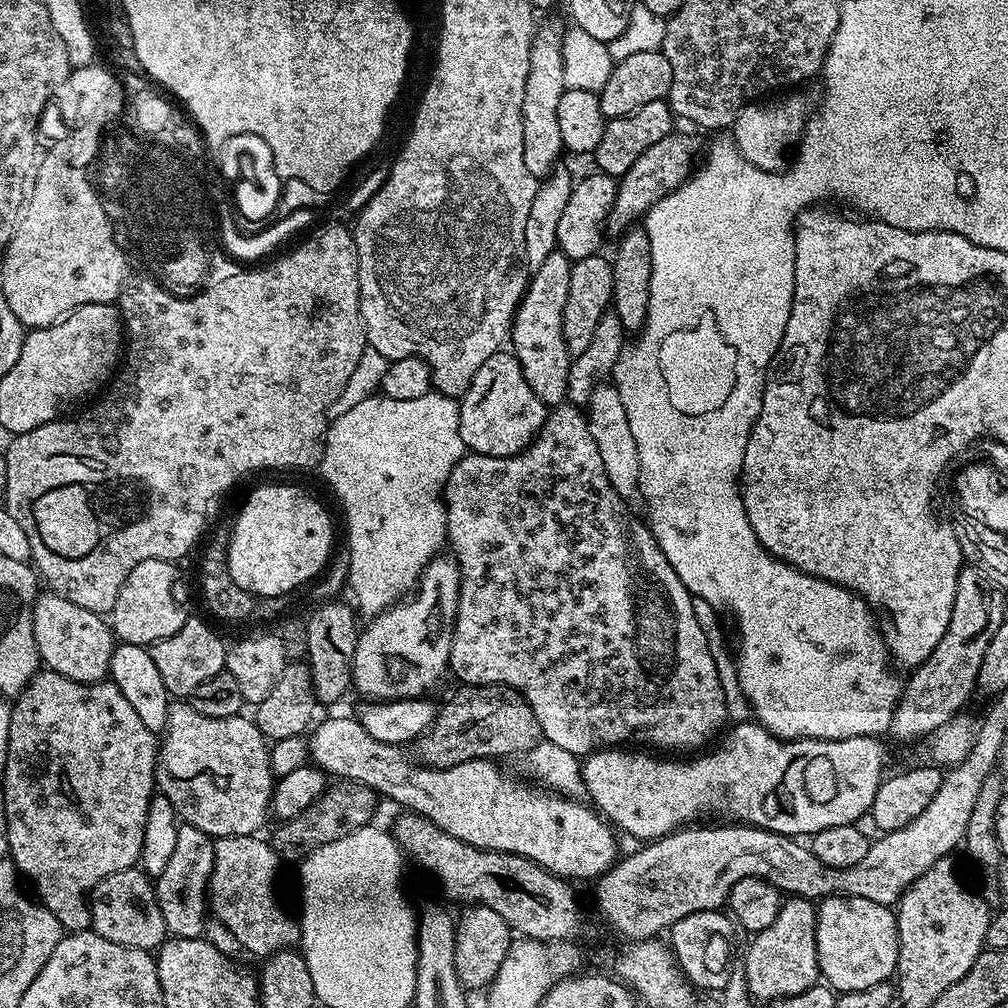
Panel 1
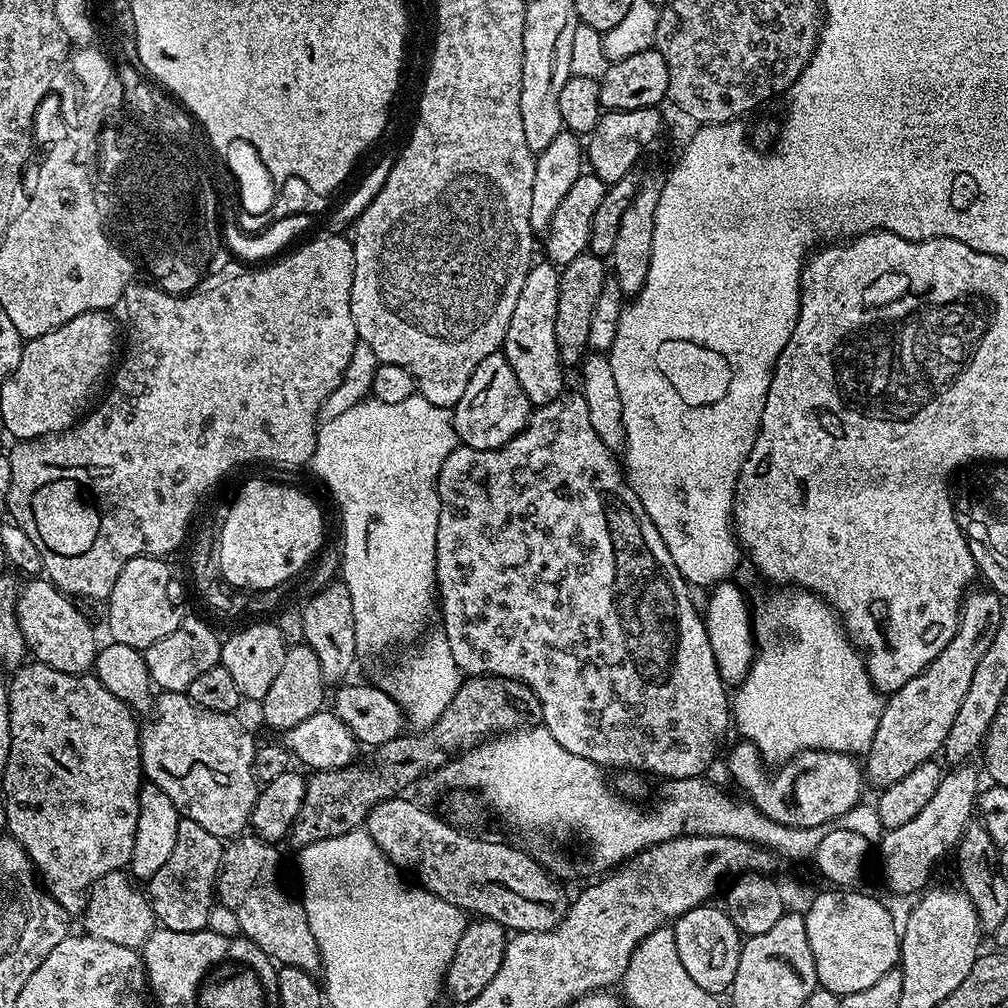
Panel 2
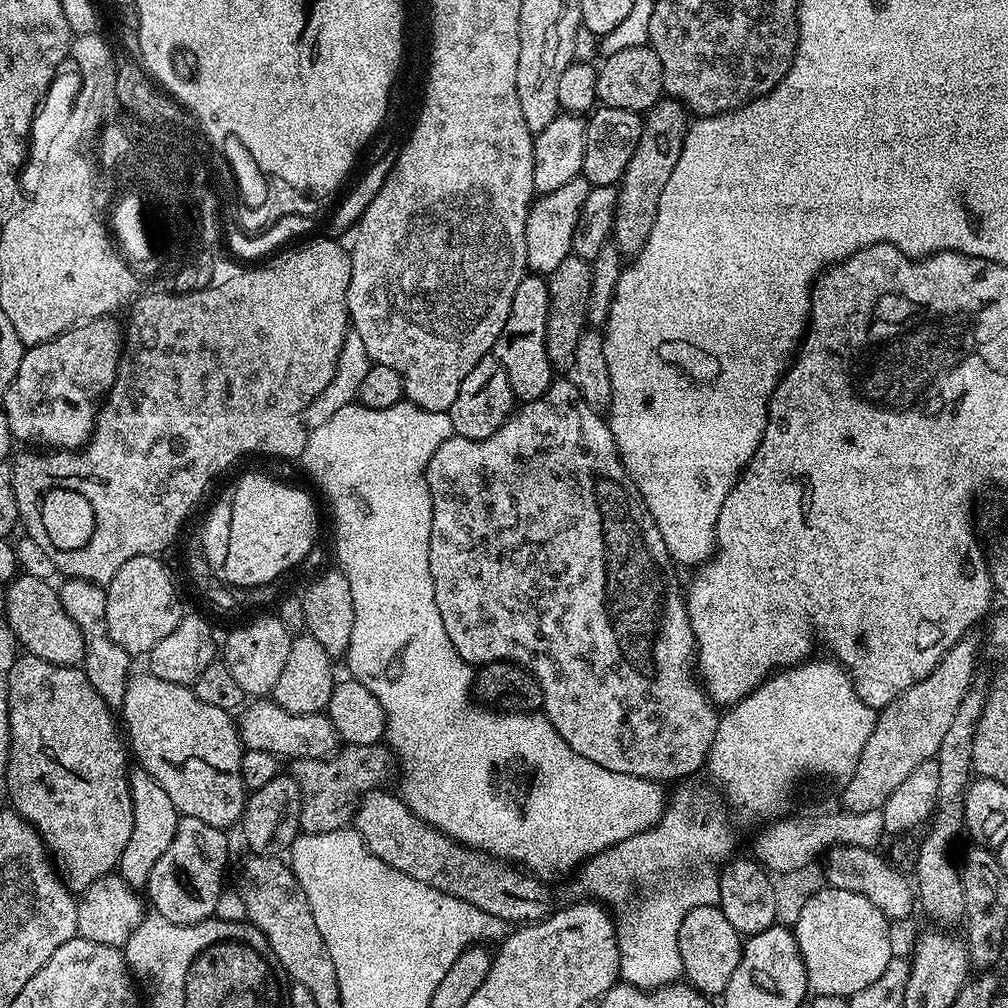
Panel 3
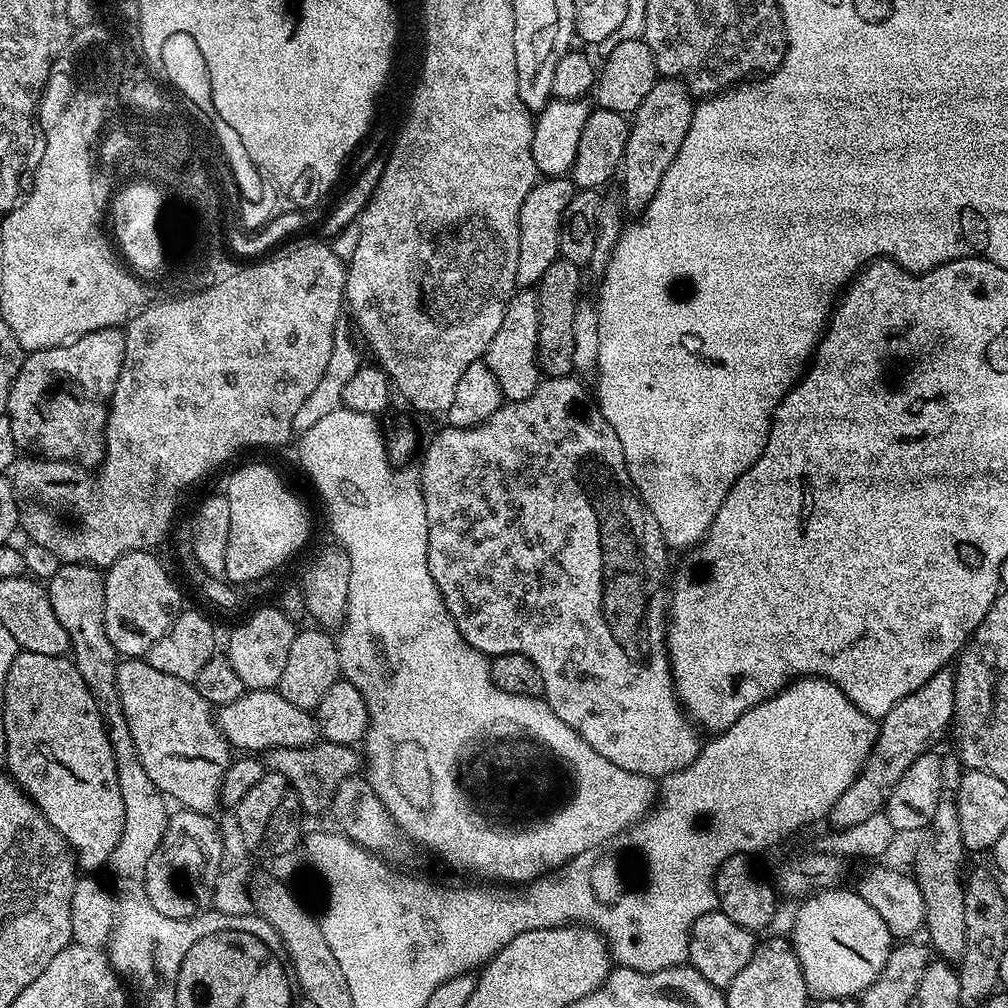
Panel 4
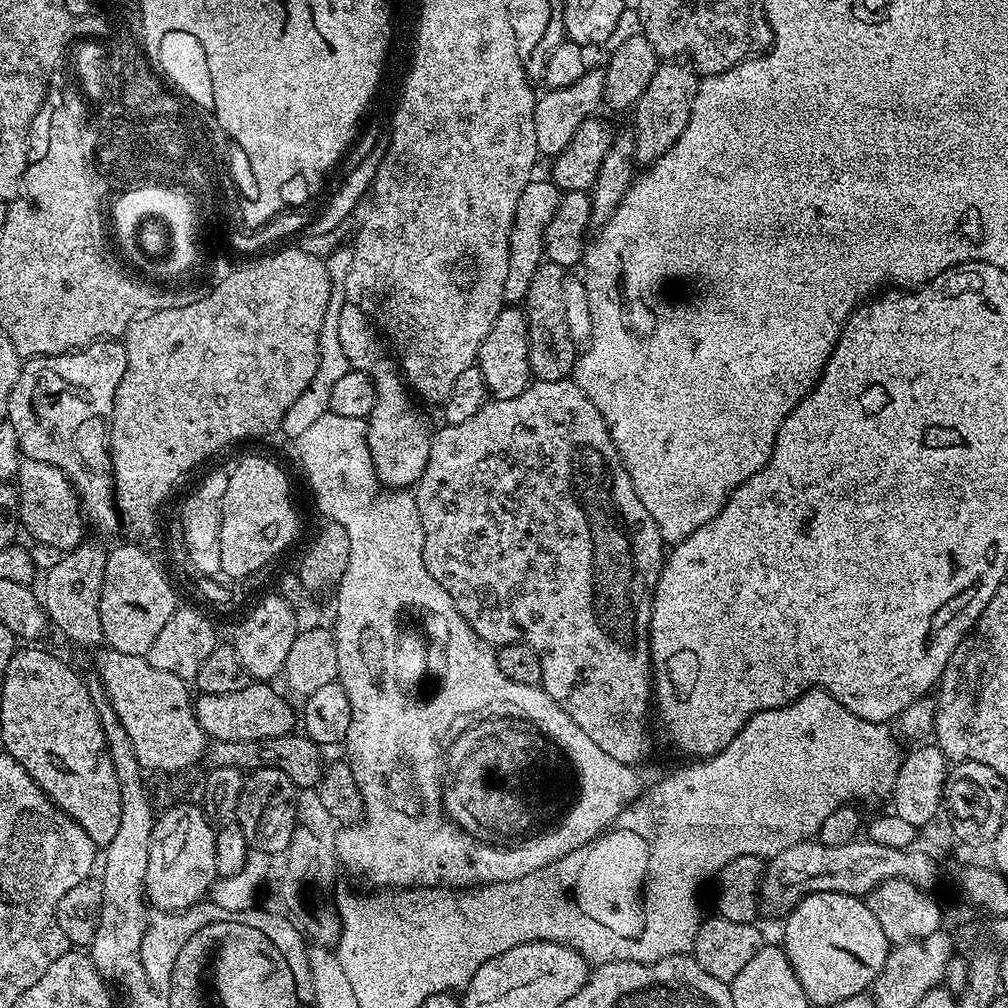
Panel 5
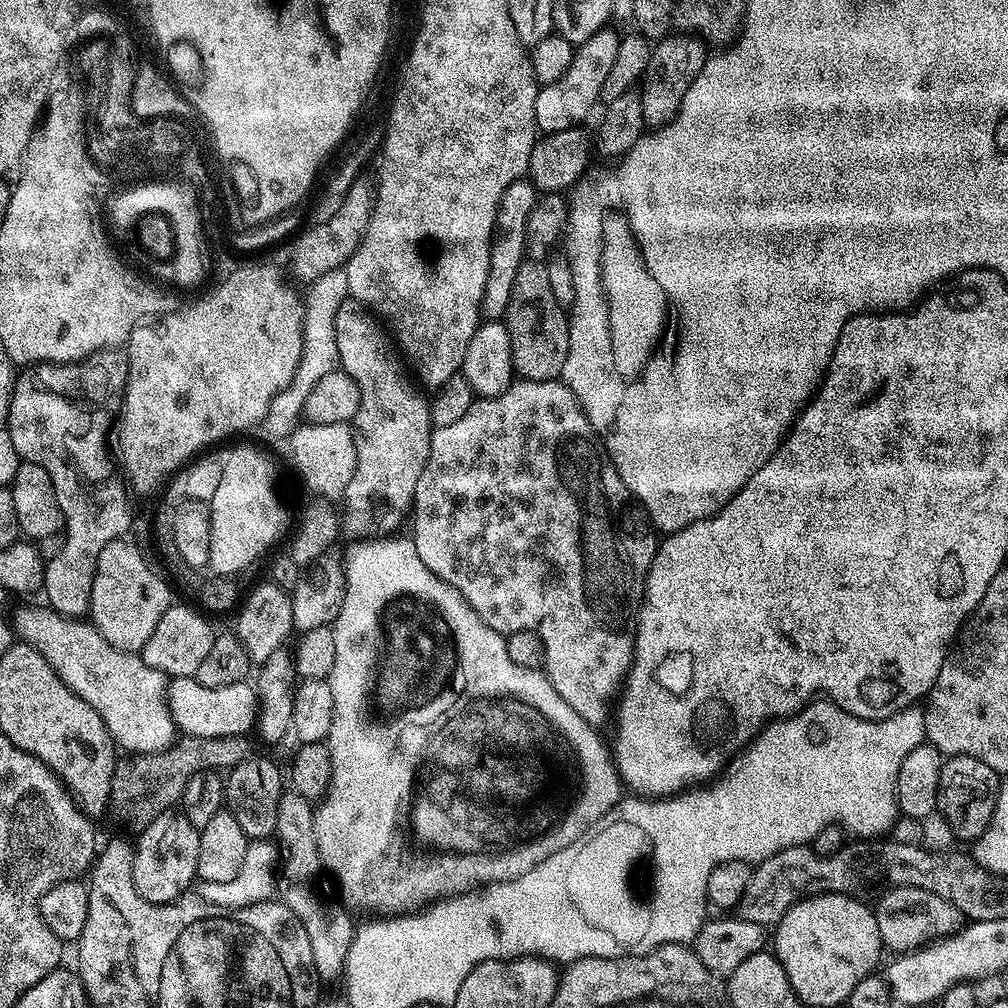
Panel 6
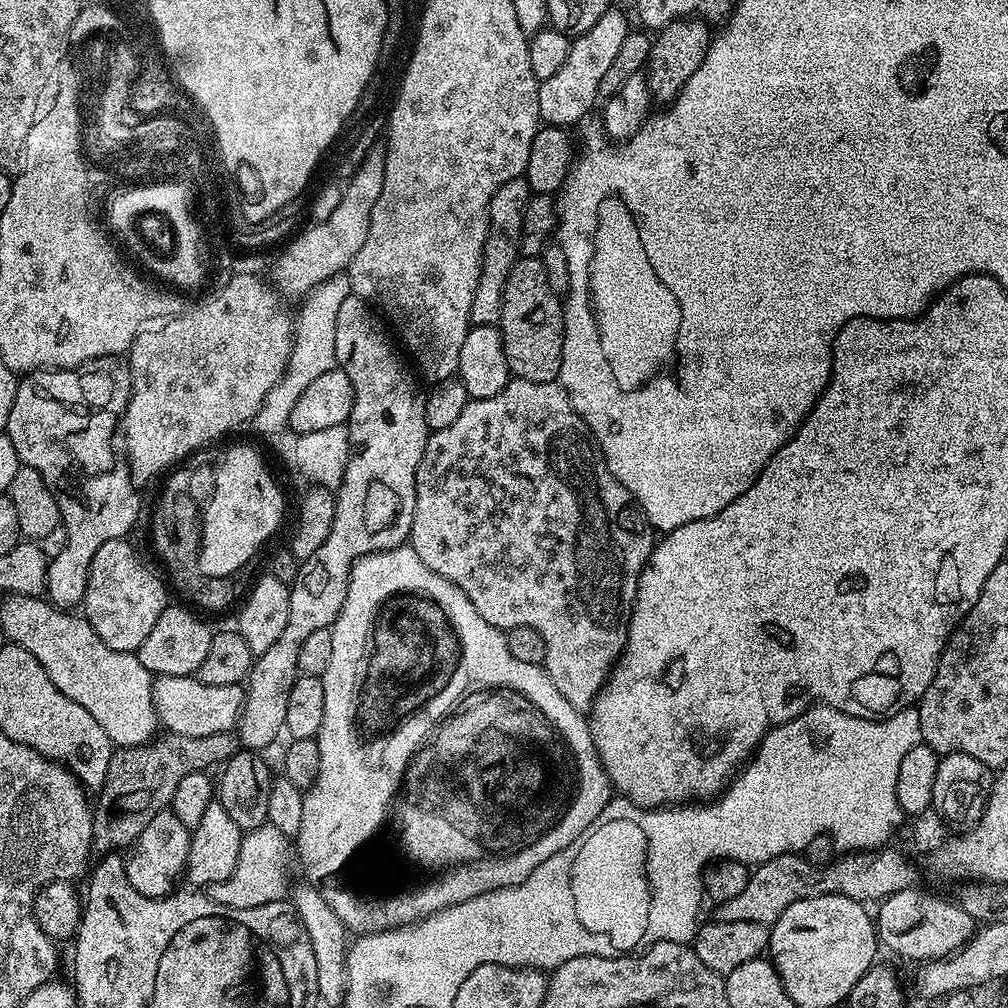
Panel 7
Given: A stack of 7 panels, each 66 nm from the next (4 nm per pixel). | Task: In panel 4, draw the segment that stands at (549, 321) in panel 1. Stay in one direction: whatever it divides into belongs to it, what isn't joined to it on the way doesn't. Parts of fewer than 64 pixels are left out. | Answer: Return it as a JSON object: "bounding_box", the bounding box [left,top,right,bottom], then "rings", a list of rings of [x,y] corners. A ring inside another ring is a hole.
{"bounding_box":[486,290,542,401],"rings":[[[532,290],[513,292],[502,318],[502,326],[498,326],[498,334],[494,334],[494,342],[490,342],[486,353],[487,366],[498,378],[498,386],[505,401],[530,398],[530,394],[534,394],[534,390],[540,385],[542,369],[538,355],[539,325],[537,293]]]}

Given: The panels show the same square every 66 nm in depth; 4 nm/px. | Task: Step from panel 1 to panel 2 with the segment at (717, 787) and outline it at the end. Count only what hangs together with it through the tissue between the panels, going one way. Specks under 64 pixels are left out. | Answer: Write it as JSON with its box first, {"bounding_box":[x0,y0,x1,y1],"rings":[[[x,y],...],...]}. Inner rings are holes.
{"bounding_box":[728,742,866,826],"rings":[[[740,742],[728,756],[728,772],[745,792],[743,795],[766,817],[786,826],[831,825],[861,803],[860,791],[866,788],[866,777],[857,757],[847,752],[799,752],[779,765],[773,776],[767,776],[760,767],[760,751],[753,744]]]}

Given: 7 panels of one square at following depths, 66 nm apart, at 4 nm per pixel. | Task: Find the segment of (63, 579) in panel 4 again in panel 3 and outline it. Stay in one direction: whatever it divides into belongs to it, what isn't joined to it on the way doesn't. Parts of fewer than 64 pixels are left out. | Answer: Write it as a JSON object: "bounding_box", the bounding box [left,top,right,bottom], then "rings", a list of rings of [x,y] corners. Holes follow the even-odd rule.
{"bounding_box":[58,578,134,709],"rings":[[[68,578],[63,582],[65,584],[59,585],[58,588],[62,610],[66,610],[66,614],[70,614],[70,618],[74,618],[78,630],[82,630],[84,635],[82,667],[86,678],[90,678],[90,686],[94,686],[94,690],[98,690],[98,698],[102,698],[102,702],[106,702],[109,708],[123,709],[126,686],[129,675],[133,671],[134,660],[126,650],[122,650],[122,646],[118,646],[118,642],[114,642],[108,636],[108,627],[106,626],[107,591],[101,585],[93,584],[90,580]]]}

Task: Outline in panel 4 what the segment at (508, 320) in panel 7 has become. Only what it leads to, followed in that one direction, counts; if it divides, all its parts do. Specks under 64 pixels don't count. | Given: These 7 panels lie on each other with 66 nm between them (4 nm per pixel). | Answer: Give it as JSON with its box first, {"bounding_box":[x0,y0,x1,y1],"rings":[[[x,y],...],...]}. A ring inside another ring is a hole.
{"bounding_box":[538,258,582,377],"rings":[[[557,258],[546,270],[538,285],[538,307],[540,325],[538,326],[538,355],[545,377],[572,376],[574,372],[574,312],[582,297],[580,291],[581,265]]]}

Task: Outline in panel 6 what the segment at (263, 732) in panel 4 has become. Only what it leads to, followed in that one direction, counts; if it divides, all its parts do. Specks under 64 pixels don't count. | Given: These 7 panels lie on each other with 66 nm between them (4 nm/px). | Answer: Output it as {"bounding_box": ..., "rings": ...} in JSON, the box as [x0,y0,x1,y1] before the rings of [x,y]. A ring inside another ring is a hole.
{"bounding_box":[168,676,258,738],"rings":[[[177,676],[168,687],[168,706],[172,720],[185,737],[226,738],[227,736],[248,736],[251,728],[258,724],[258,697],[251,683],[231,684],[230,686],[202,686],[195,676]]]}

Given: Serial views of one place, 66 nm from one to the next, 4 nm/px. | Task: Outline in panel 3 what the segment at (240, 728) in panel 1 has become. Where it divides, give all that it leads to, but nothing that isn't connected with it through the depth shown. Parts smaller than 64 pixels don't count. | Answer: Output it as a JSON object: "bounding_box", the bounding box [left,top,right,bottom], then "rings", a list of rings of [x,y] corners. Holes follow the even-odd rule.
{"bounding_box":[122,670,246,829],"rings":[[[147,670],[137,671],[129,675],[126,686],[126,698],[122,715],[128,723],[126,740],[130,745],[130,752],[138,759],[139,767],[145,768],[170,794],[170,802],[174,802],[180,816],[199,818],[201,822],[210,822],[210,826],[231,829],[244,815],[246,789],[242,782],[240,767],[245,754],[245,747],[240,742],[240,730],[233,713],[218,710],[218,706],[206,706],[187,684],[162,682],[162,678],[152,675]]]}

